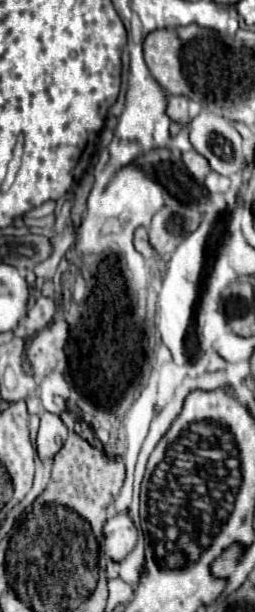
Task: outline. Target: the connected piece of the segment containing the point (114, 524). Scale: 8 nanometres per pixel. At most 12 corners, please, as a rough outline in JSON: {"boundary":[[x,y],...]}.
{"boundary":[[127,513],[103,527],[103,551],[121,561],[137,543]]}

